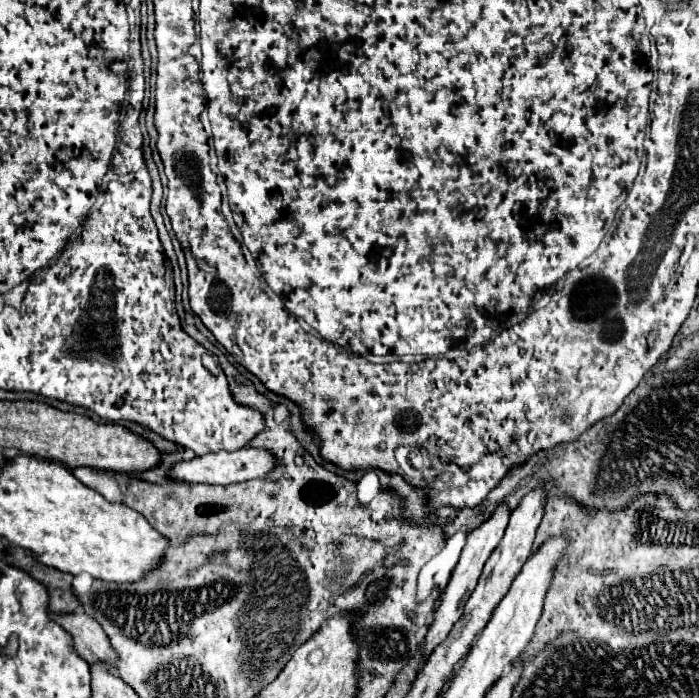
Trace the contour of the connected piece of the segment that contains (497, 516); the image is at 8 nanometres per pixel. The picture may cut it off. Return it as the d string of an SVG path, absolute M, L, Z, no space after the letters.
M504 502L498 504L498 508L494 510L494 514L488 518L488 522L482 522L482 526L474 528L470 534L468 534L468 542L460 554L460 560L456 564L456 568L452 570L452 576L450 576L450 582L442 594L442 604L440 608L434 612L434 620L430 622L428 626L428 634L426 634L426 642L424 642L424 648L426 648L426 654L430 654L440 642L444 642L444 638L448 636L448 632L452 630L452 626L460 620L462 616L462 610L464 610L464 604L466 600L470 598L470 594L474 592L476 584L478 584L478 578L480 578L480 572L484 568L484 562L488 560L488 556L492 554L492 550L498 546L498 542L502 540L502 534L508 526L508 518L510 518L510 506L506 506Z

